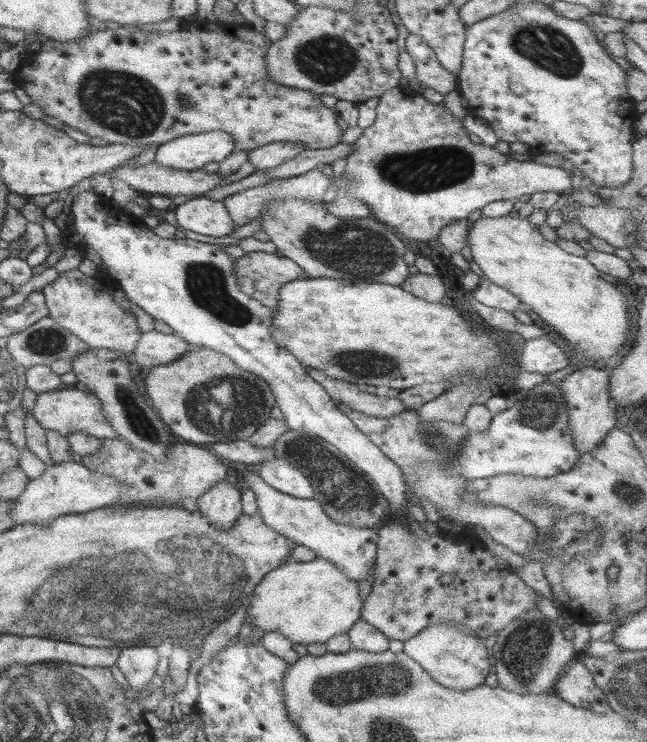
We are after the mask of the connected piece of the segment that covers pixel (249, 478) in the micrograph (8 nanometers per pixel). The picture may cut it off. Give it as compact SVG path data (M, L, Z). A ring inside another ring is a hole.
M245 467L244 469L241 473L243 477L240 484L244 486L244 489L250 489L256 495L259 515L264 524L294 541L296 545L302 545L313 550L318 557L334 564L350 580L358 582L369 577L370 569L375 567L377 557L379 534L376 530L337 523L324 512L316 499L296 498L278 492L262 480L256 468L248 470Z

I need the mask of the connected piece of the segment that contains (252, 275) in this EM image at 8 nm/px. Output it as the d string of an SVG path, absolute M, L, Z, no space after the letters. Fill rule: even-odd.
M258 251L235 259L235 277L240 292L258 300L266 308L276 309L280 289L293 280L309 276L285 256Z

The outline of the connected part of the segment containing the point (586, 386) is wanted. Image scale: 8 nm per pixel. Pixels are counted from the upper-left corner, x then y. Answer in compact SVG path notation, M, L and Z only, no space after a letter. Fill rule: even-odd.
M588 366L566 375L558 383L568 407L568 430L581 456L596 450L606 434L616 427L614 404L609 393L609 376L604 367Z

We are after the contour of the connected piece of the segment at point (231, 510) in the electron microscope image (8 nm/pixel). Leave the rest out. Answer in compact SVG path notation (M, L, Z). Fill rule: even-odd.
M224 479L197 498L198 511L213 525L229 529L243 513L241 491Z

